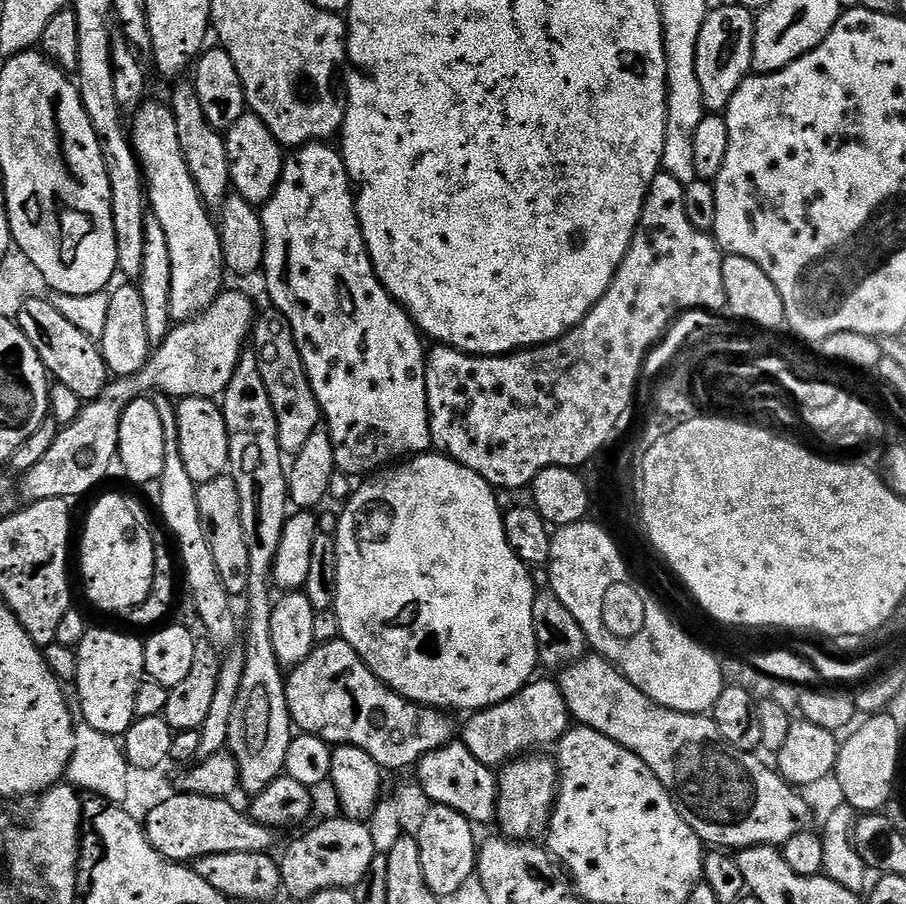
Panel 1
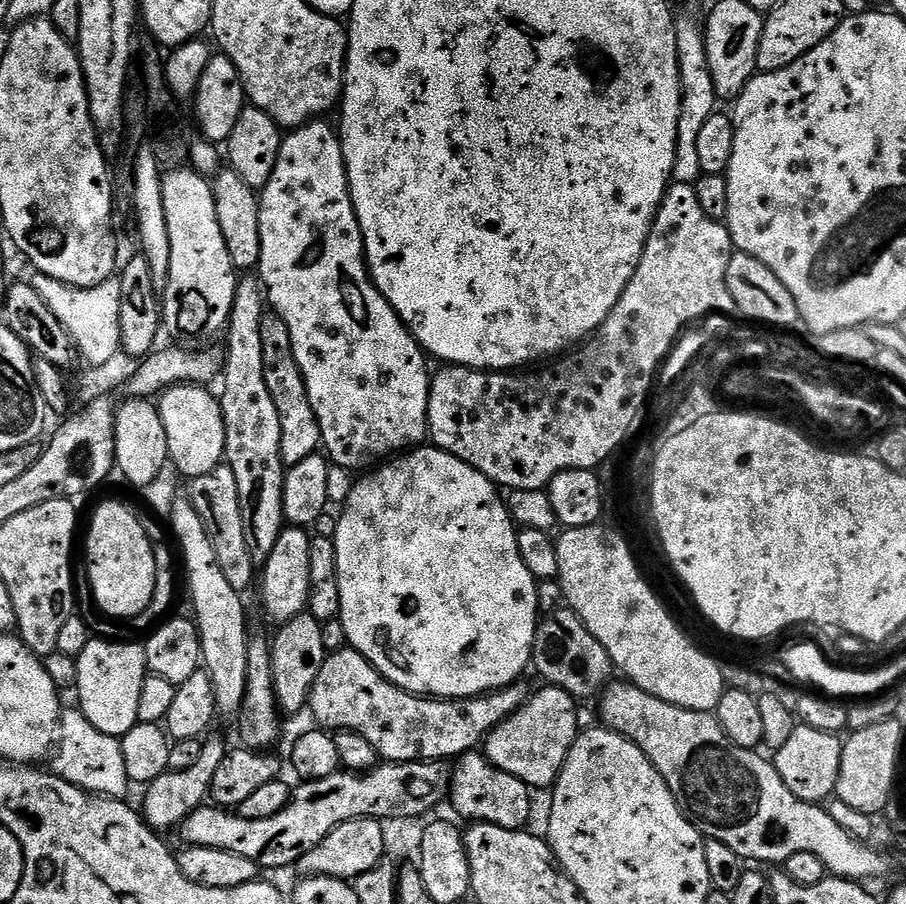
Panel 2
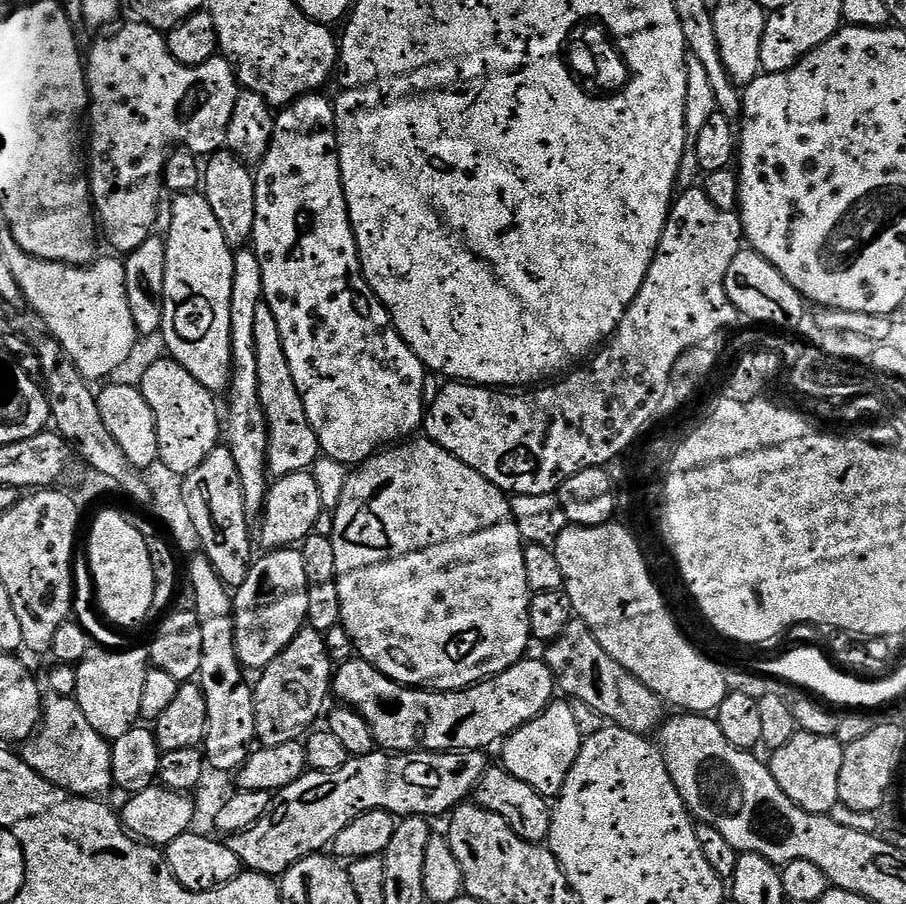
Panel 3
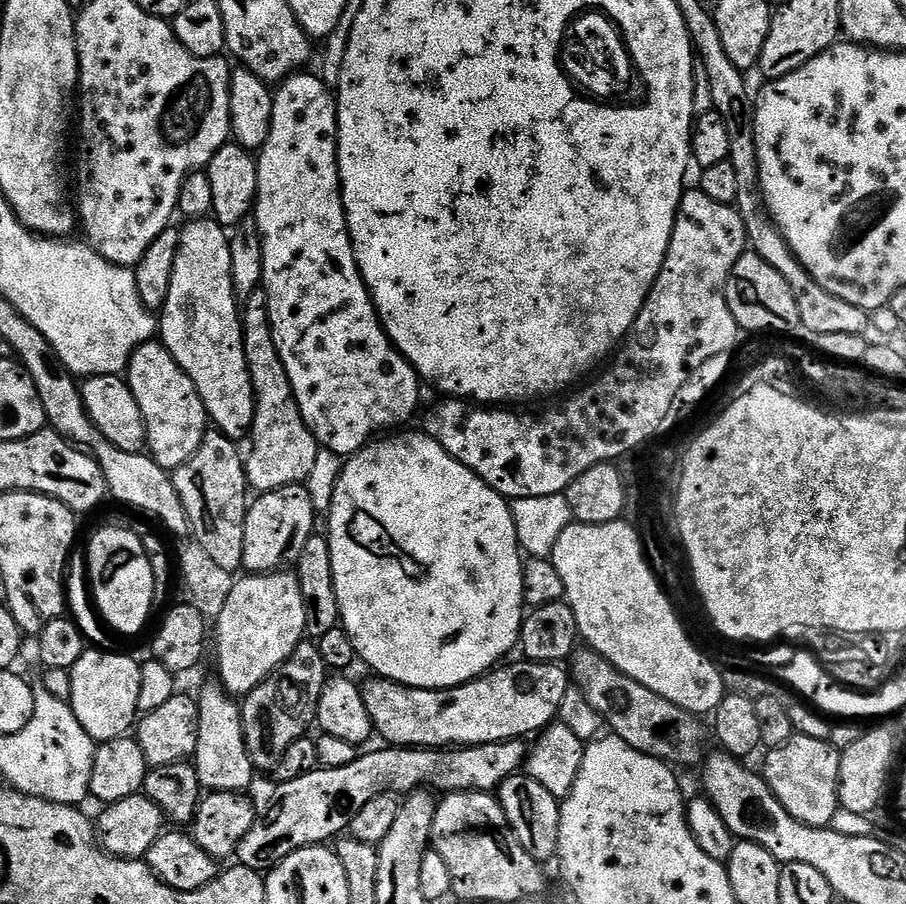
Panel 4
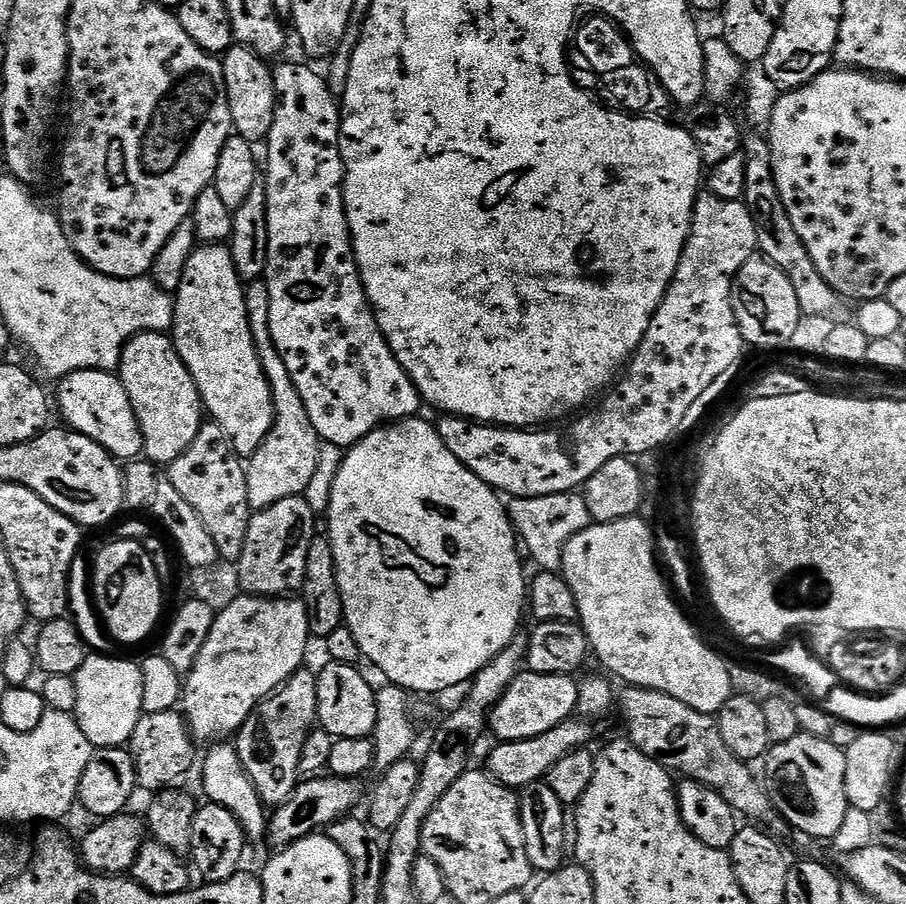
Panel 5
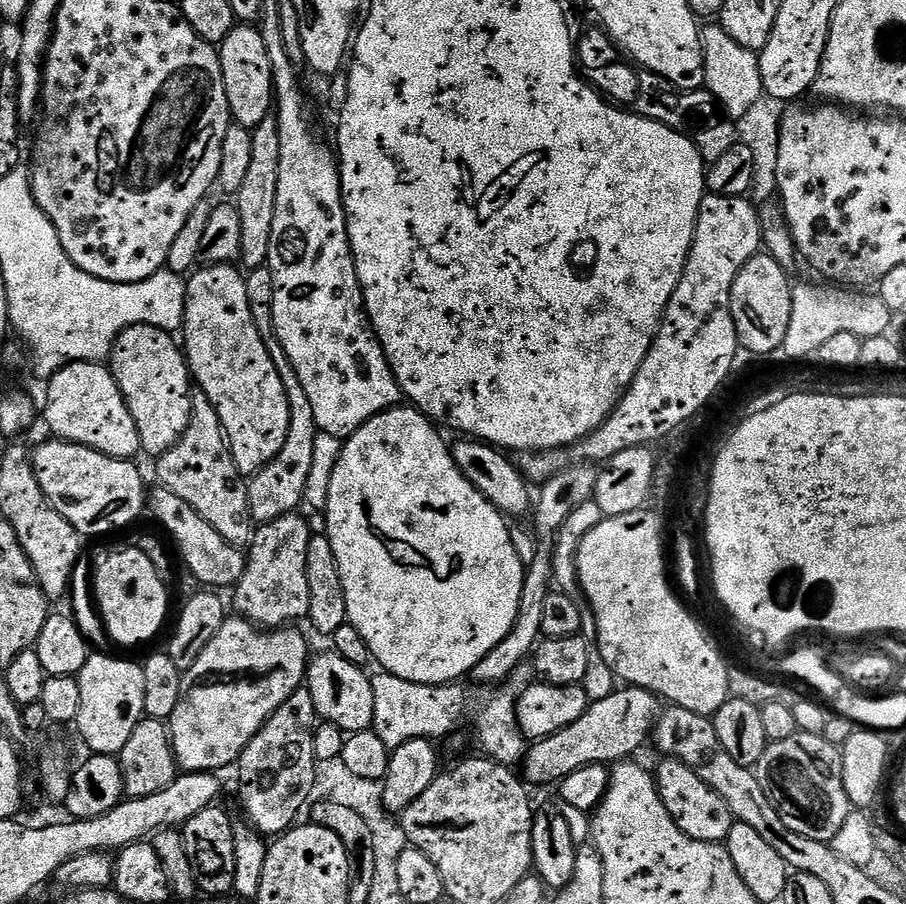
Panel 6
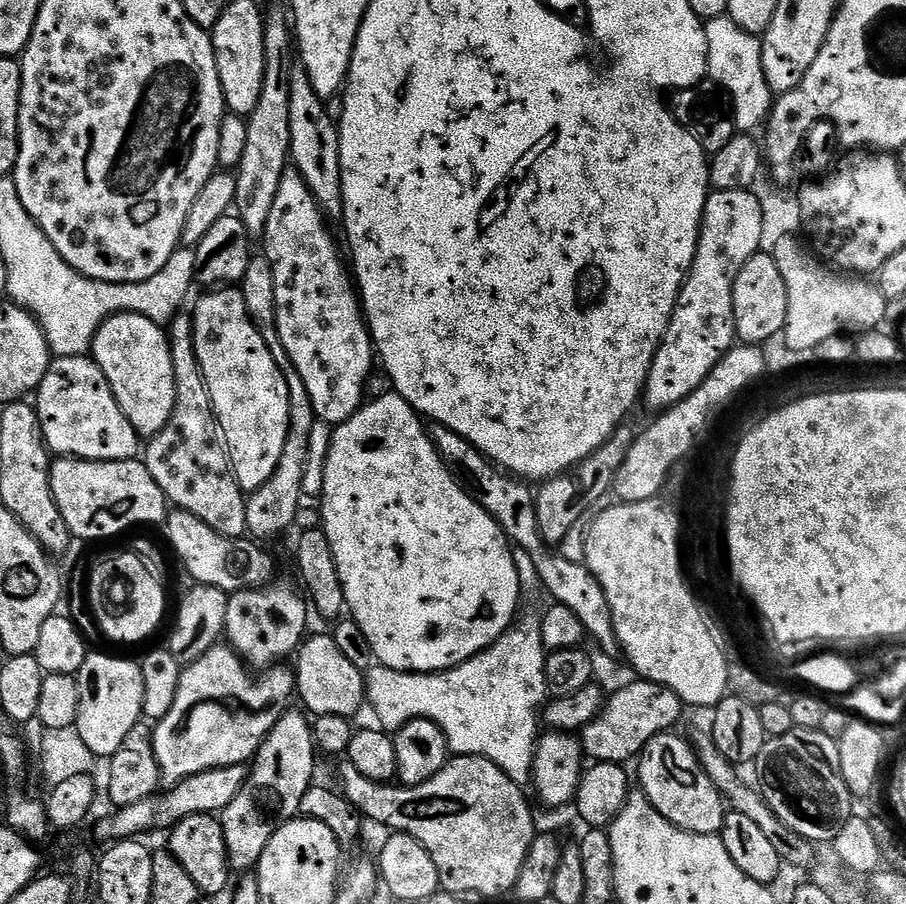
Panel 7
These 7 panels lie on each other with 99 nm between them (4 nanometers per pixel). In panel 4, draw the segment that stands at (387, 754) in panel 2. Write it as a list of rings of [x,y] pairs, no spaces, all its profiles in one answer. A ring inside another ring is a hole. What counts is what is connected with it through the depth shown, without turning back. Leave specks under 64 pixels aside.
[[[523,662],[524,664],[508,664],[497,666],[490,672],[485,672],[477,680],[471,680],[468,684],[459,684],[457,688],[408,688],[404,684],[396,684],[392,680],[383,678],[371,678],[372,680],[363,681],[362,691],[364,701],[368,707],[368,713],[372,719],[372,727],[377,737],[384,739],[383,743],[388,746],[398,748],[423,748],[425,750],[444,750],[449,746],[471,746],[474,744],[489,744],[490,742],[502,742],[503,740],[519,740],[521,738],[531,737],[533,734],[539,734],[557,719],[560,707],[564,704],[564,699],[568,696],[568,684],[570,688],[570,676],[559,663],[533,663]]]

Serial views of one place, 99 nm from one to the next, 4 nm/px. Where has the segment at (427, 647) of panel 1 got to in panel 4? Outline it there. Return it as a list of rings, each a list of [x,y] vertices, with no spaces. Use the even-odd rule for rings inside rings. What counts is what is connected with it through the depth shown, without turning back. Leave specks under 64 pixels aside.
[[[399,432],[373,439],[359,452],[343,461],[332,507],[326,513],[326,535],[334,570],[334,590],[340,607],[340,624],[346,634],[350,634],[350,642],[354,642],[359,663],[369,664],[376,671],[373,673],[377,677],[404,684],[408,688],[457,688],[459,684],[468,684],[485,672],[492,671],[505,659],[503,656],[512,647],[517,647],[520,629],[526,617],[522,586],[522,549],[515,532],[512,506],[505,497],[497,494],[482,478],[478,478],[478,474],[462,466],[462,462],[458,462],[446,449],[438,446],[438,442],[434,442],[434,438],[430,438],[427,432]]]

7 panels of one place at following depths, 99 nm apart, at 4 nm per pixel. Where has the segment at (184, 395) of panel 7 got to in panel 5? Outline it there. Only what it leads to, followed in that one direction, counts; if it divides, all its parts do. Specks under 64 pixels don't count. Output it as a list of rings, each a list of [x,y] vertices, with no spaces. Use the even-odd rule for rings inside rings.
[[[211,422],[200,425],[194,442],[190,442],[187,450],[166,468],[170,482],[174,482],[174,490],[194,506],[198,518],[202,518],[202,526],[210,530],[210,538],[214,538],[214,546],[218,546],[220,560],[224,562],[239,561],[253,513],[248,506],[244,470],[245,465],[232,449],[222,426]]]

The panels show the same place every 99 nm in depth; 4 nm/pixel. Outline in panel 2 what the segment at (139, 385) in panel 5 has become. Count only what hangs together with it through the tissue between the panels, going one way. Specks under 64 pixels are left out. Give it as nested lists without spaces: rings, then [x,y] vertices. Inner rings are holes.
[[[174,384],[158,396],[162,426],[166,426],[166,446],[171,467],[189,481],[202,474],[210,474],[225,463],[226,426],[222,418],[220,401],[199,384]]]

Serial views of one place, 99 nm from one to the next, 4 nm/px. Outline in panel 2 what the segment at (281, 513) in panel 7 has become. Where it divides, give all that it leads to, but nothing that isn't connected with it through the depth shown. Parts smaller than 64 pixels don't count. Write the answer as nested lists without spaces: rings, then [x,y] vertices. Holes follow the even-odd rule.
[[[271,310],[265,311],[262,318],[262,371],[266,374],[270,398],[274,398],[278,410],[278,422],[282,422],[282,462],[286,466],[302,462],[302,458],[315,455],[321,447],[320,427],[306,394],[306,382],[294,358],[294,346],[290,346],[290,330],[286,330],[286,322],[282,322],[280,315]]]

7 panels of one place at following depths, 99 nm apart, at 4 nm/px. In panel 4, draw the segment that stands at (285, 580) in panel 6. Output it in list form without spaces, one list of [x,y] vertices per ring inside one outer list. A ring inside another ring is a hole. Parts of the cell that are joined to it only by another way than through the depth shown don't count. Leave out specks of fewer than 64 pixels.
[[[304,484],[282,486],[278,490],[261,492],[248,505],[242,558],[243,571],[248,574],[288,570],[302,554],[302,546],[314,535],[318,513]]]

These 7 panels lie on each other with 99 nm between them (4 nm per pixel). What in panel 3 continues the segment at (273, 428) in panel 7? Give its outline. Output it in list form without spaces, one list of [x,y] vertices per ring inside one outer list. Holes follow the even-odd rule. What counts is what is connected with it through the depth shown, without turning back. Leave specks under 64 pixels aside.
[[[199,191],[182,192],[175,197],[172,204],[172,213],[168,216],[168,236],[164,240],[166,246],[166,278],[164,279],[164,309],[162,310],[162,322],[159,335],[164,336],[164,344],[168,347],[167,355],[176,363],[185,368],[193,378],[206,390],[213,394],[227,389],[232,383],[234,375],[234,361],[232,359],[232,331],[230,330],[230,290],[234,282],[234,250],[226,242],[226,234],[222,234],[222,226],[218,226],[218,218],[214,218],[214,210],[210,210],[210,202]]]

